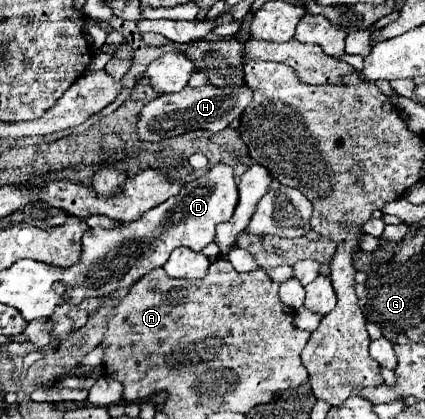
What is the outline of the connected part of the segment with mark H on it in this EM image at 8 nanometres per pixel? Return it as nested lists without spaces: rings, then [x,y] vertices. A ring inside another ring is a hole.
[[[184,87],[178,93],[168,93],[152,99],[150,103],[144,105],[144,109],[138,115],[136,123],[136,135],[142,141],[160,141],[160,139],[170,139],[176,135],[184,135],[188,131],[196,129],[206,129],[210,133],[226,129],[236,117],[242,115],[246,105],[252,99],[252,91],[248,87],[240,89],[220,89],[220,87]]]

